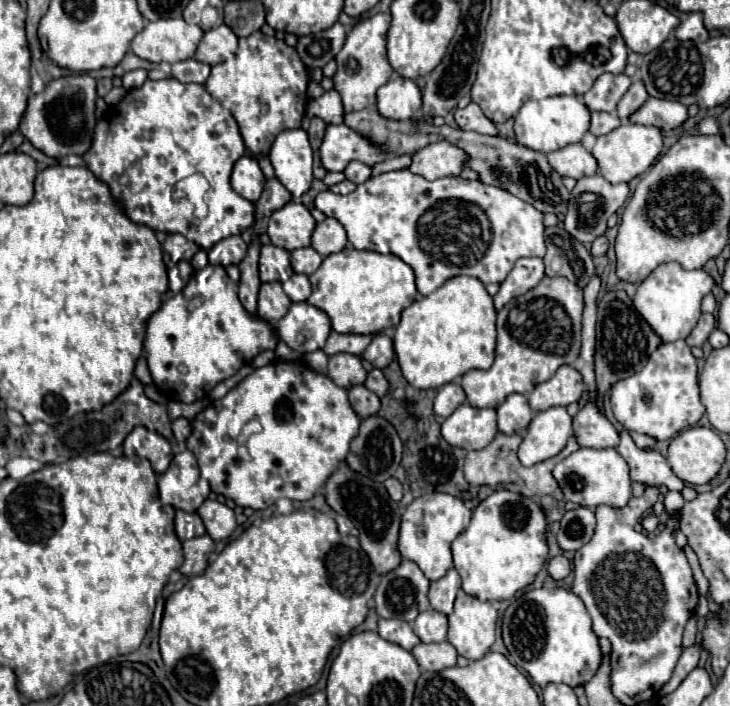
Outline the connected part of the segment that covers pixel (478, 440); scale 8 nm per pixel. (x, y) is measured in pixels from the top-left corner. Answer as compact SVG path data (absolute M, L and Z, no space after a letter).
M463 403L443 421L441 435L449 445L467 451L483 449L497 435L497 413L491 407L477 409Z

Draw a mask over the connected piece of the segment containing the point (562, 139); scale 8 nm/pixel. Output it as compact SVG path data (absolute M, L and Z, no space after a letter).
M555 95L539 101L527 101L519 113L515 115L515 137L519 145L527 145L529 149L551 153L563 149L565 145L579 143L589 129L589 109L585 107L581 97L575 95Z

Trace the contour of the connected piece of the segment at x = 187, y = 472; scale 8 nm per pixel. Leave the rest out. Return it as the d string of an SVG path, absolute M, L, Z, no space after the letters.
M183 451L173 457L167 473L157 477L157 487L163 505L183 509L187 513L197 511L211 493L209 483L199 475L197 459L191 451Z

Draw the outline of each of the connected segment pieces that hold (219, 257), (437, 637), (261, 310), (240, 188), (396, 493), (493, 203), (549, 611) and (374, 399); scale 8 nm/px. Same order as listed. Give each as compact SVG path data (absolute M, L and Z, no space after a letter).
M233 235L215 243L207 253L209 253L211 265L223 265L223 267L237 265L247 253L247 243L243 241L243 237Z
M423 611L413 621L413 631L423 643L439 643L447 637L447 617L439 611Z
M279 281L263 283L259 289L259 303L257 303L257 315L267 321L279 321L291 305L291 299L285 295Z
M245 155L235 163L233 173L231 173L231 185L241 197L245 197L251 203L255 203L261 197L265 175L255 157Z
M391 477L391 479L385 481L385 489L389 491L389 495L391 495L393 501L401 501L401 497L403 497L403 487L401 487L401 483L399 483L395 477Z
M401 169L371 177L369 181L357 185L357 189L349 195L335 195L327 189L317 195L315 207L327 217L335 217L345 227L349 243L355 249L391 253L403 259L415 271L417 291L421 295L433 293L455 275L471 275L485 285L503 283L519 257L545 255L543 213L539 213L533 205L527 205L519 197L507 193L505 189L483 185L481 181L469 181L461 177L427 181L425 177L415 175L409 169Z
M563 587L531 589L517 597L503 617L503 641L511 653L511 661L525 669L539 687L547 683L585 685L601 663L599 639L591 627L591 617L583 601Z
M357 385L357 387L351 387L349 389L349 401L355 409L355 413L361 417L361 419L367 419L371 415L377 415L379 407L381 407L381 401L375 393L371 393L367 387L363 385Z

